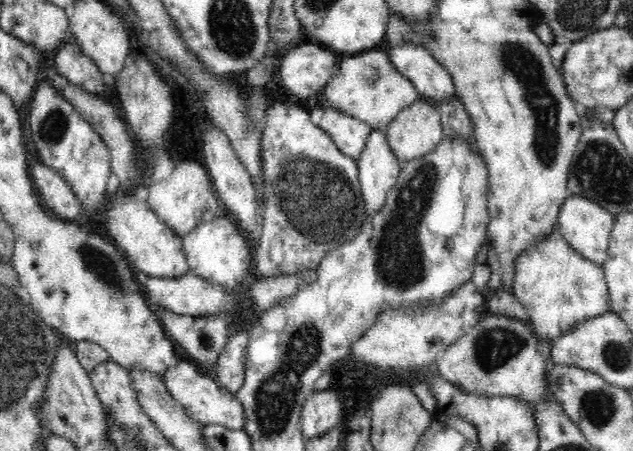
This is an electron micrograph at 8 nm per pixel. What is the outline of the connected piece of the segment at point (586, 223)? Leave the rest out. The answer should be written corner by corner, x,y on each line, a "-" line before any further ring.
569,195
561,205
557,229
562,237
579,255
594,264
603,265
608,258
611,231
614,227
613,213
606,211
598,202
590,201
582,196

